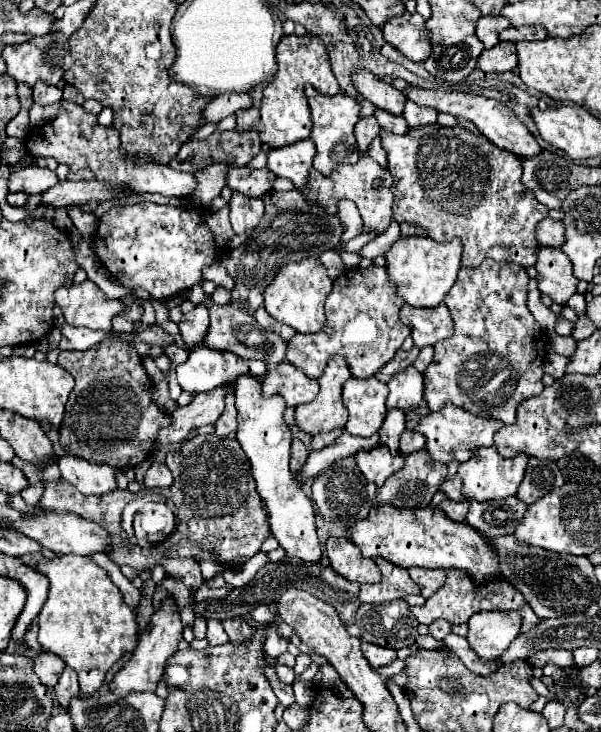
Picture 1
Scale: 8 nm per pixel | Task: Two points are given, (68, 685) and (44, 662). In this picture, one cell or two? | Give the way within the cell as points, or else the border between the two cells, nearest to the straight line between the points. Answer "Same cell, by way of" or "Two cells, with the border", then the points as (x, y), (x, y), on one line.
Two cells, with the border (52, 689), (54, 687), (57, 687), (58, 681), (61, 679), (62, 673), (64, 672), (64, 669), (67, 666)

